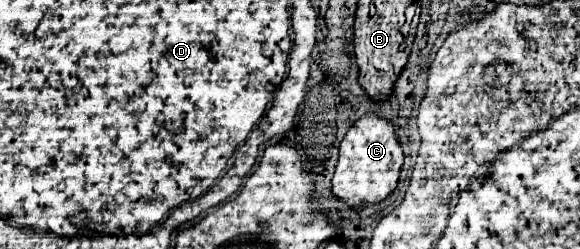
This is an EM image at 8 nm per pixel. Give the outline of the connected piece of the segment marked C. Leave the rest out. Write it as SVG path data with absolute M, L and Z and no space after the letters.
M365 114L353 124L353 128L345 134L341 142L339 162L335 168L331 190L349 208L383 202L395 190L401 166L403 166L403 152L393 126L375 114Z

